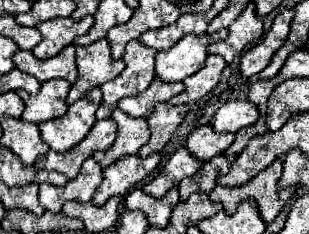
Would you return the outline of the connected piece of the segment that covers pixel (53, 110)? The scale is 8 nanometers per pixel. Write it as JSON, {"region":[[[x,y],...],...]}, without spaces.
{"region":[[[50,79],[50,81],[46,81],[36,95],[28,95],[22,89],[16,91],[22,97],[24,105],[26,105],[26,109],[22,113],[22,119],[38,125],[42,121],[62,117],[66,113],[66,109],[68,109],[68,105],[66,105],[68,91],[70,91],[70,83],[64,81],[64,79]]]}

